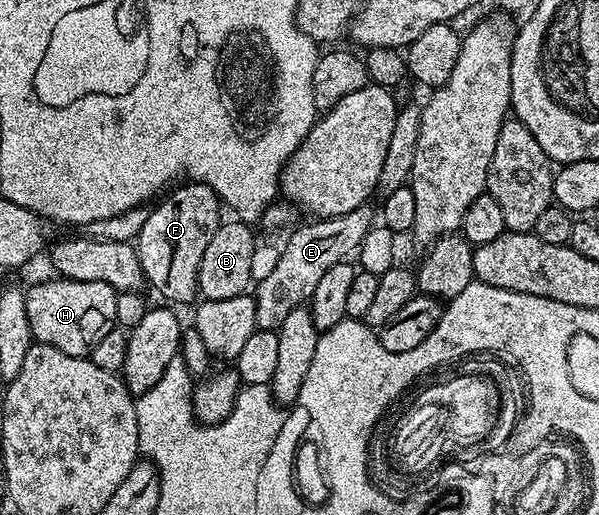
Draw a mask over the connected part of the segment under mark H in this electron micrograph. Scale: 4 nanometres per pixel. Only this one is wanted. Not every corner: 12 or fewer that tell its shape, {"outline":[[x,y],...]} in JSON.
{"outline":[[53,279],[25,289],[37,343],[89,357],[118,292]]}

